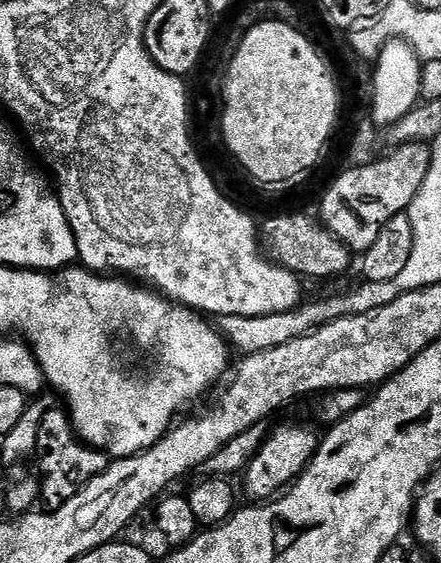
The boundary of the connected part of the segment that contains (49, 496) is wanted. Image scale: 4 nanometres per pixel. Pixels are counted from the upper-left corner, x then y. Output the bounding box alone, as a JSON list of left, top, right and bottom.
[37,408,109,510]

